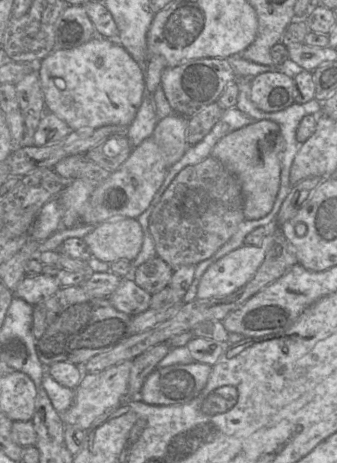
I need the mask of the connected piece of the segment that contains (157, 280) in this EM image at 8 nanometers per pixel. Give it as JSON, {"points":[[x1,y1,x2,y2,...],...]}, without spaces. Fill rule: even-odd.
{"points":[[156,256,136,268,135,283,149,294,169,286,174,269]]}

